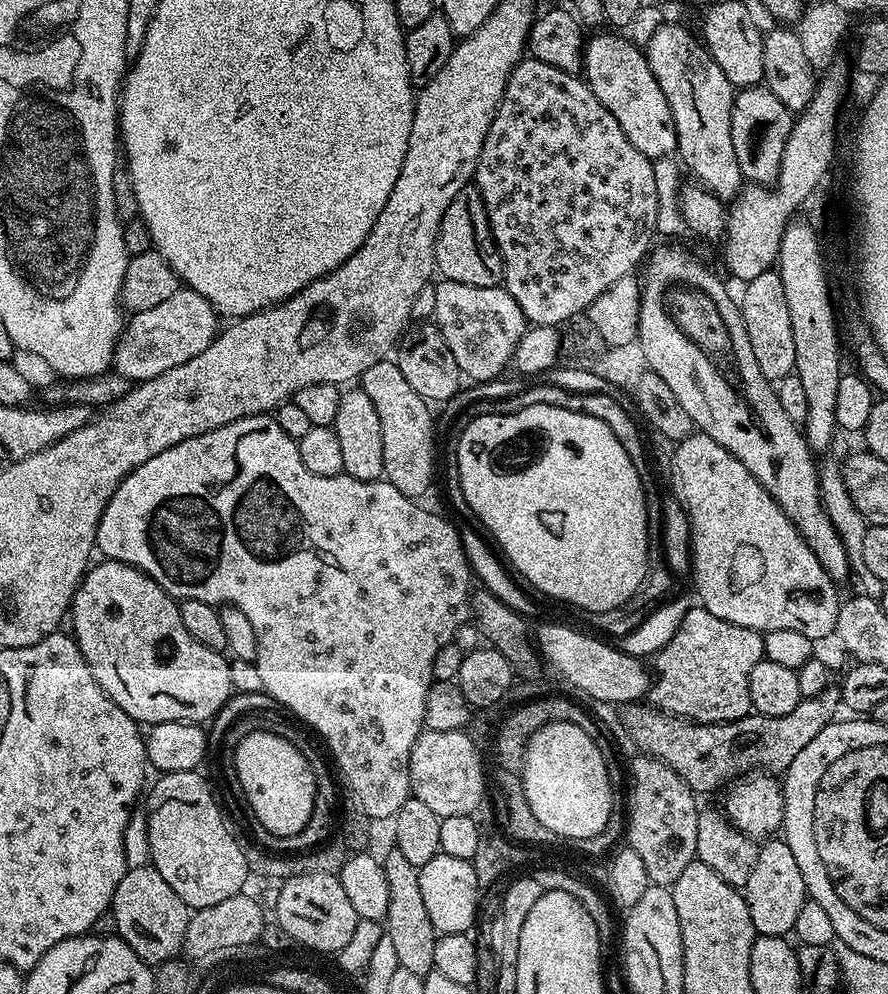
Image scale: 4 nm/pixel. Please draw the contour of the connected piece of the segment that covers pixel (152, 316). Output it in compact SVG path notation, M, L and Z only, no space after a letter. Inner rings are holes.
M182 286L169 300L154 306L154 310L142 310L135 313L133 320L136 321L129 328L127 325L122 342L116 345L114 368L117 368L126 379L132 380L128 382L143 382L166 374L166 370L174 370L174 366L182 366L190 362L190 358L198 358L198 354L202 354L206 346L215 342L218 335L216 319L218 319L216 307L209 300L202 298L202 294L198 294L194 289Z

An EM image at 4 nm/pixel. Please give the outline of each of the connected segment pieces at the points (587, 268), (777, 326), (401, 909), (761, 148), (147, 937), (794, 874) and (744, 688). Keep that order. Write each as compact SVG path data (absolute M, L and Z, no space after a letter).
M525 58L517 64L506 82L506 90L502 94L502 102L494 114L494 122L490 122L490 130L486 134L486 142L482 146L482 154L476 163L474 187L480 192L482 202L488 211L488 225L492 227L492 239L496 241L496 251L504 262L503 288L513 296L527 323L535 327L557 327L575 321L583 314L618 278L632 276L641 267L642 261L650 251L653 243L652 231L658 228L660 219L660 203L658 202L658 186L654 186L654 163L642 154L642 150L630 146L626 134L622 134L622 126L618 126L618 118L598 102L598 98L590 90L588 81L577 73L558 70L558 66L550 66L541 60Z
M766 271L743 285L744 297L739 297L740 313L750 338L750 350L758 358L758 370L767 380L779 382L793 375L794 330L790 330L790 309L786 306L786 293L779 271Z
M398 847L389 849L382 857L386 882L390 890L386 917L386 940L392 943L392 952L396 955L395 963L399 967L425 977L433 971L434 946L438 933L426 914L426 902L422 902L422 886L418 886L420 869L415 863L412 865L412 860L411 855L405 854Z
M763 86L754 88L741 88L732 97L732 118L730 136L734 138L734 154L738 157L740 173L744 175L745 181L753 185L772 186L779 178L780 167L782 166L783 151L787 139L790 138L794 121L794 114L782 102L778 102L775 94Z
M132 866L125 871L124 877L118 882L116 893L112 895L112 903L110 905L110 916L116 919L116 928L119 939L125 940L126 943L140 955L140 959L149 966L159 966L165 960L171 960L177 955L176 951L181 951L184 943L184 935L188 929L190 919L190 909L188 905L182 902L182 898L178 898L178 894L174 894L174 890L166 882L166 878L162 878L162 874L158 874L158 870L154 866Z
M772 838L765 844L759 849L746 885L748 909L753 929L759 935L784 936L795 929L798 910L802 910L804 905L804 879L798 870L798 862L794 862L790 846L783 839Z
M692 606L668 644L654 656L656 676L654 672L651 703L665 713L693 722L718 724L740 720L752 708L748 693L750 670L763 656L761 633L726 622L702 606Z

